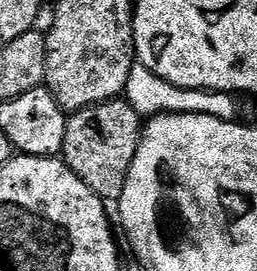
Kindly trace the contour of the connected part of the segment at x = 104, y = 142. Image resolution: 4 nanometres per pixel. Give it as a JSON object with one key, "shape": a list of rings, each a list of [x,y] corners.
{"shape":[[[125,99],[106,101],[68,116],[61,157],[104,202],[115,203],[125,191],[125,179],[129,167],[133,167],[140,136],[141,118],[131,104]]]}

